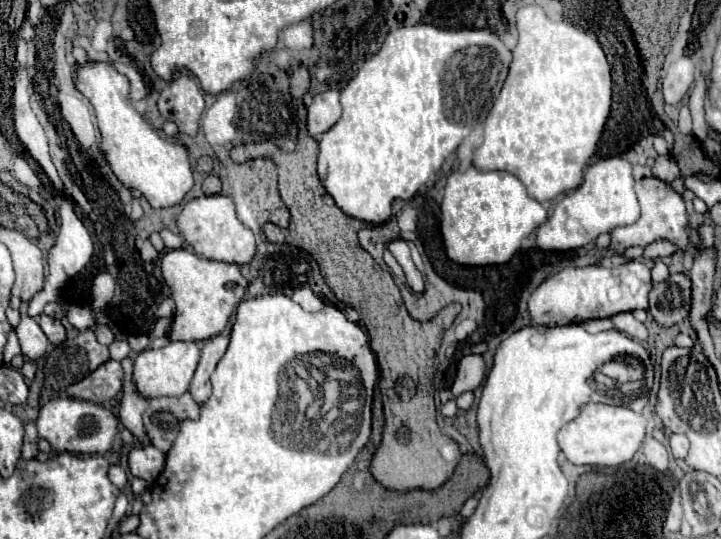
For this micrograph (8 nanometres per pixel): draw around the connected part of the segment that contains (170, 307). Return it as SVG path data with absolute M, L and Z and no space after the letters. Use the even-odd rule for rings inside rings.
M170 297L163 299L156 307L155 315L158 318L170 317L174 314L175 303Z

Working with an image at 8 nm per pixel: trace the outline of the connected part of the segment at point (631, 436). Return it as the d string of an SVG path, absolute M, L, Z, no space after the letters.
M588 403L582 413L566 423L558 431L558 445L566 459L574 465L600 465L600 467L618 467L628 463L634 453L640 449L646 433L646 417L634 413L628 407L612 407Z

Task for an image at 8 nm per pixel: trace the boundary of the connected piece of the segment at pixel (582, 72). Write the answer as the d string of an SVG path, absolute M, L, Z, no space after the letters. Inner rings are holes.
M528 5L516 13L520 39L512 53L512 63L504 87L494 101L486 121L484 121L484 141L474 151L474 167L478 171L508 171L516 175L526 187L528 195L536 201L552 201L562 193L580 187L582 171L588 159L596 151L596 143L602 135L604 123L610 113L612 99L612 77L606 55L596 39L596 35L576 29L566 21L544 19L544 11L538 5ZM528 17L538 19L534 23Z

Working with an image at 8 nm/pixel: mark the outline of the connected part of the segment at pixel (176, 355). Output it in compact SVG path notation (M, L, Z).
M170 341L162 349L144 349L134 361L134 381L136 389L144 397L162 397L162 395L182 395L188 391L192 375L198 367L200 345L196 341Z

